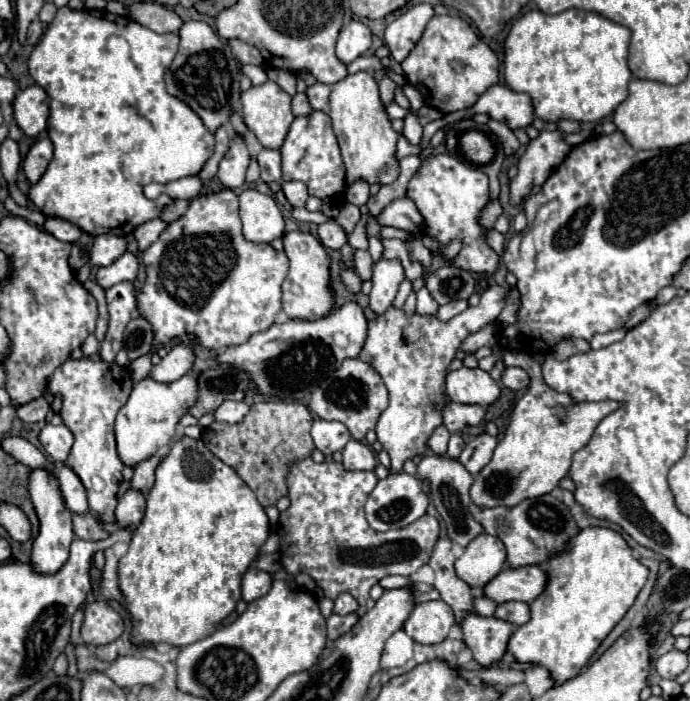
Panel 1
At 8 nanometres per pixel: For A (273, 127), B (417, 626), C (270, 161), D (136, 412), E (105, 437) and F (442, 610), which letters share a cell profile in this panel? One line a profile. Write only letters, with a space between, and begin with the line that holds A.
A
B F
C
D
E

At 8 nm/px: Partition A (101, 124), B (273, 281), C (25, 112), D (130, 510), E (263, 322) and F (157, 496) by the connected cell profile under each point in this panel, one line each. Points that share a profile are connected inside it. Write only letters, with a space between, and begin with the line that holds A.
A
B E
C
D
F

